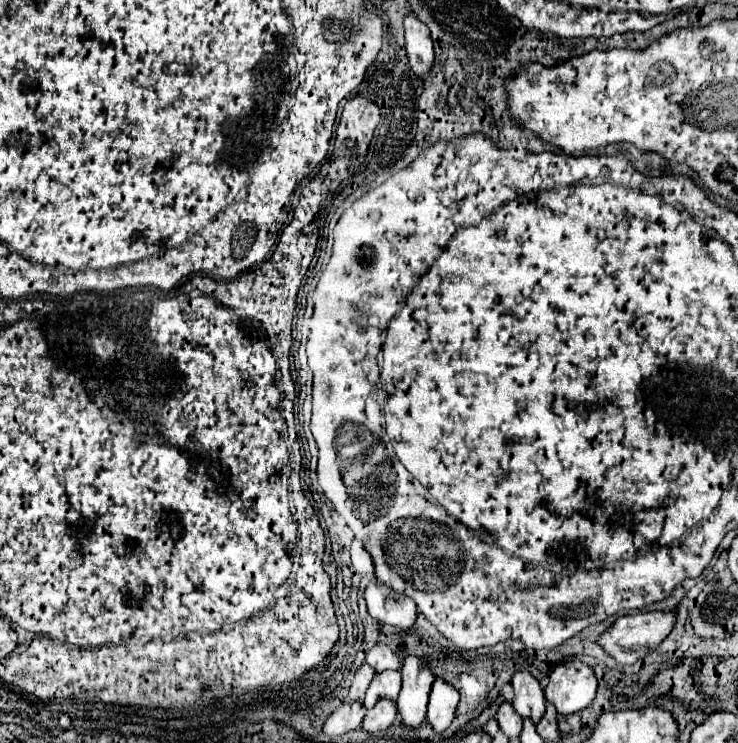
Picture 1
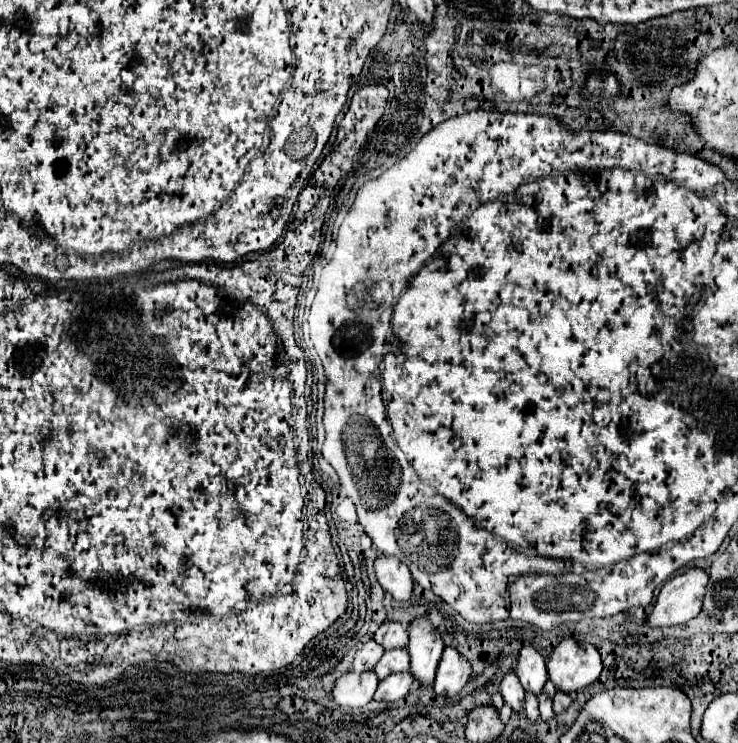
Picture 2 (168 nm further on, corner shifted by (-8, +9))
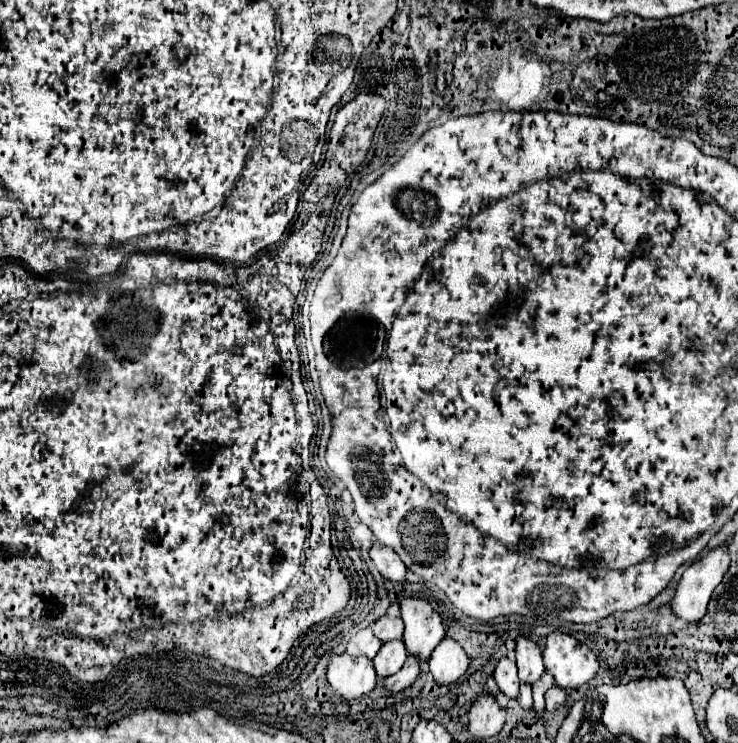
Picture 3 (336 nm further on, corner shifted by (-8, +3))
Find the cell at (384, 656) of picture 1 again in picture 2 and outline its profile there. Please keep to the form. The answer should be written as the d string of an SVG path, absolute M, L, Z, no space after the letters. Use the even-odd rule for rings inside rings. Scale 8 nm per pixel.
M384 621L376 633L374 639L384 647L384 649L394 649L394 647L406 647L408 645L408 631L400 621Z

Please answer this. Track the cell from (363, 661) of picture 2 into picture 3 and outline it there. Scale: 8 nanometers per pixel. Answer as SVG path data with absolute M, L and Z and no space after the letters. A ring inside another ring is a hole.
M368 627L368 629L358 631L358 633L350 639L350 643L348 643L348 647L346 647L346 653L348 653L348 655L364 655L364 657L368 657L368 659L372 661L372 659L376 657L376 653L380 651L380 647L382 647L380 639L376 639L376 635L372 633L372 629Z

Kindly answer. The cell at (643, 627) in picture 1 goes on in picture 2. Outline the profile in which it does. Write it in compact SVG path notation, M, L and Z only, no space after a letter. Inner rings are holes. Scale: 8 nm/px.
M692 567L672 577L662 587L648 623L652 627L670 627L684 625L694 619L702 611L708 579L708 571L700 567Z

